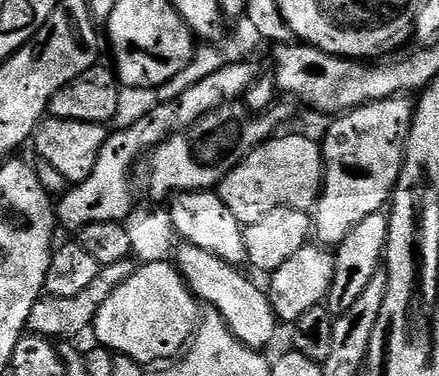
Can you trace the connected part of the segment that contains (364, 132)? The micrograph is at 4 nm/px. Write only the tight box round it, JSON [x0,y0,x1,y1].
[312,95,415,249]

